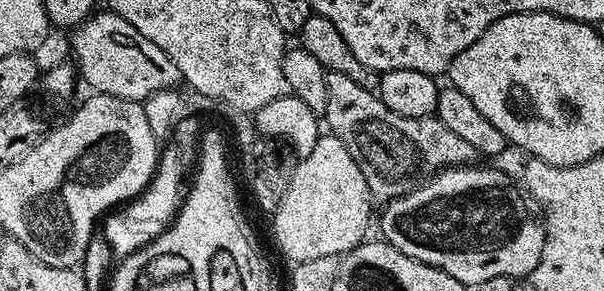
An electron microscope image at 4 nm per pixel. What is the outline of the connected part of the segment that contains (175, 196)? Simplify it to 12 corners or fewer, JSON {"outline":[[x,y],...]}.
{"outline":[[185,114],[136,198],[103,220],[113,255],[168,230],[198,162],[202,126]]}

